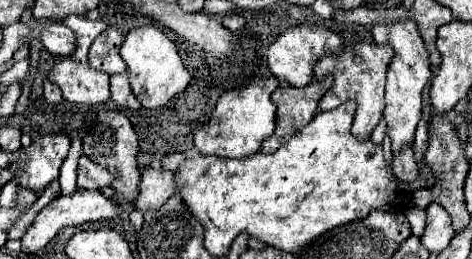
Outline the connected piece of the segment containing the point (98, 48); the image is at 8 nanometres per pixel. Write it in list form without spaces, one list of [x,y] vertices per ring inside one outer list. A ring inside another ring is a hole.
[[[107,28],[105,32],[101,32],[89,50],[89,66],[105,74],[125,74],[127,66],[119,56],[123,40],[125,36],[115,28]]]

